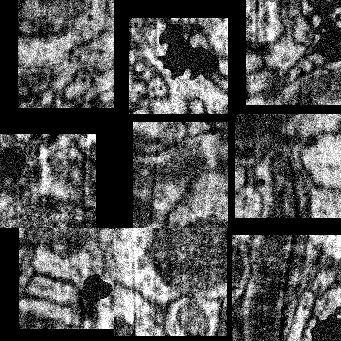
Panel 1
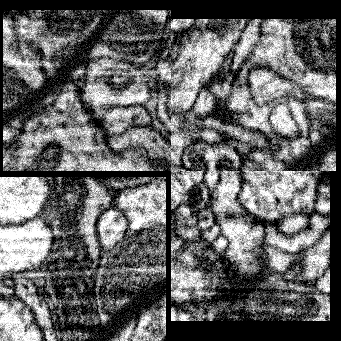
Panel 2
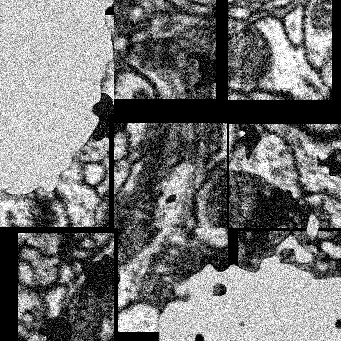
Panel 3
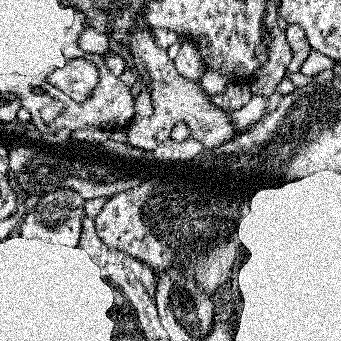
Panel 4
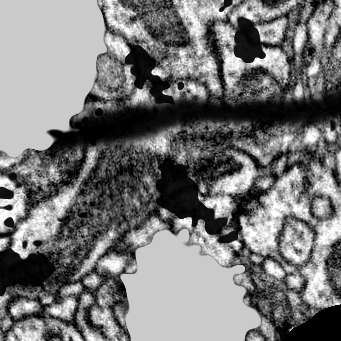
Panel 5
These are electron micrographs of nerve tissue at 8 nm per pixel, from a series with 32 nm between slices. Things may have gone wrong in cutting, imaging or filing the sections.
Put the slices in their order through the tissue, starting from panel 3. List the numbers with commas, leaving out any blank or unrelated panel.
3, 5, 4, 1, 2

